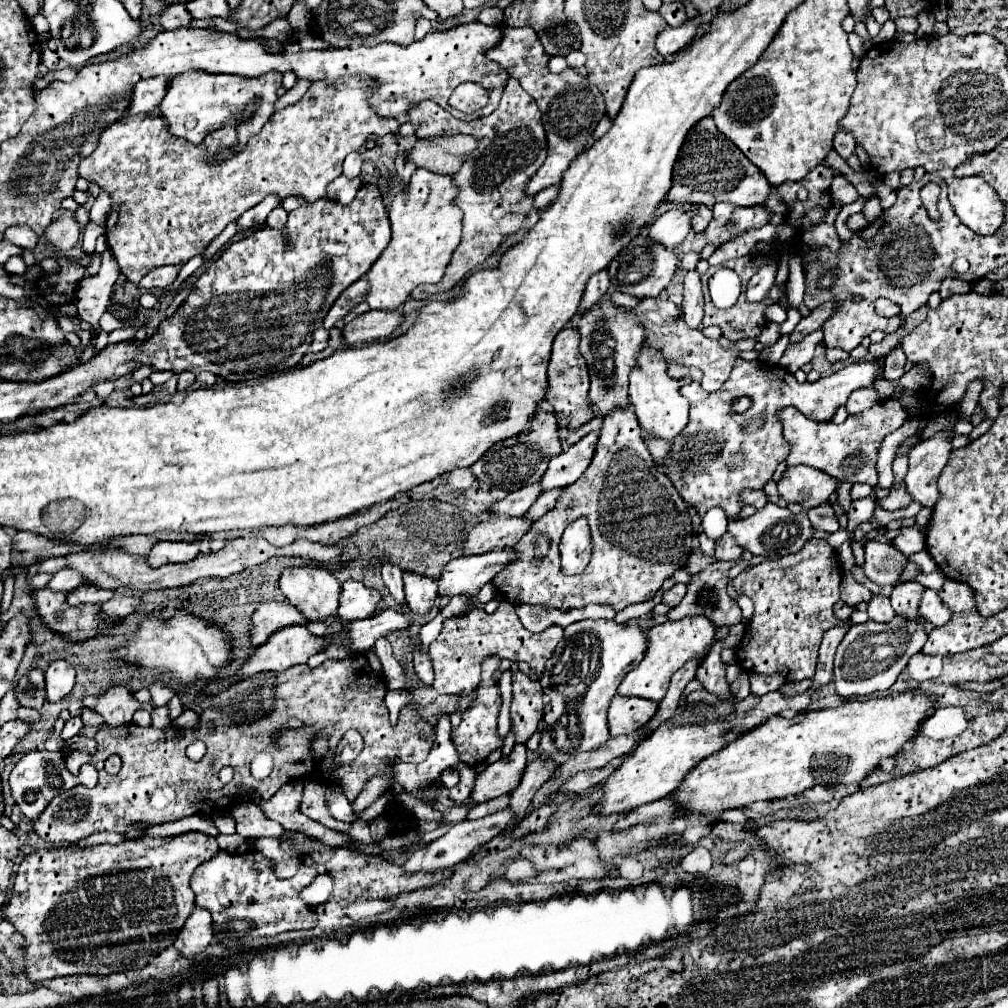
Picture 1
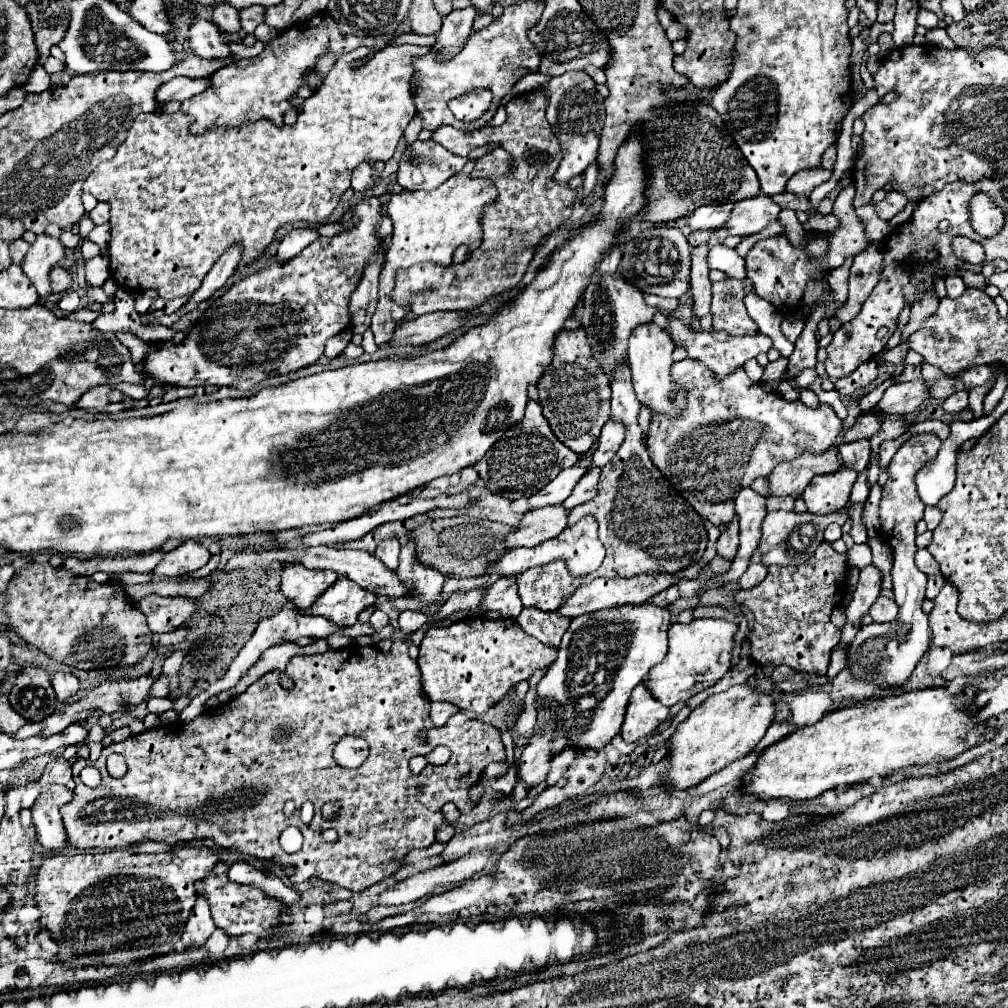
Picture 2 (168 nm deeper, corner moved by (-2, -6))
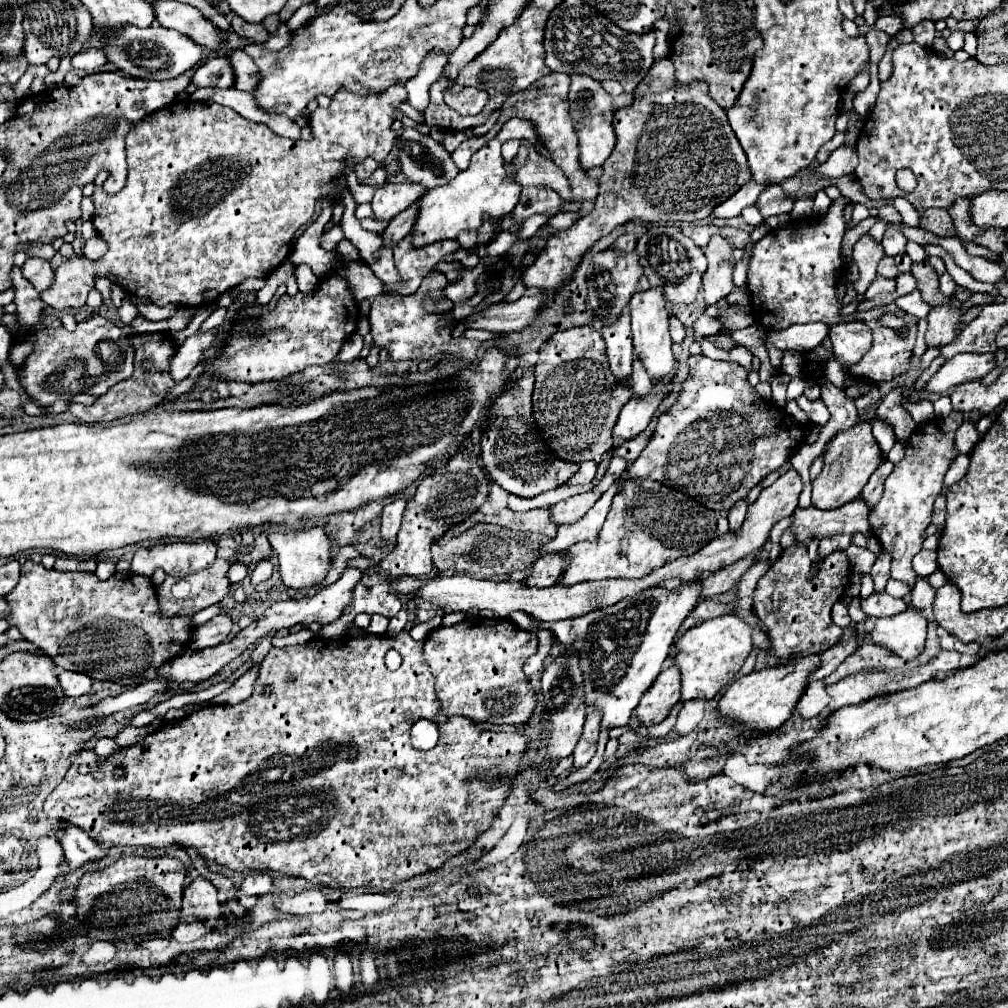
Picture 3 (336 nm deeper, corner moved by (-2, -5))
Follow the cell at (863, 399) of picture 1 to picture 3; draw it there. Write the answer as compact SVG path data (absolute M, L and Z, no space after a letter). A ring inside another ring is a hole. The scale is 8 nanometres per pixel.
M957 354L925 386L927 392L945 394L967 380L979 380L995 368L993 354Z

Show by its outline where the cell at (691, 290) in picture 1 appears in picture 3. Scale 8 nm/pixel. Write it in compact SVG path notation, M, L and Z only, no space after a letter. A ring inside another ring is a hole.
M713 236L703 248L709 262L703 276L703 294L707 304L723 300L733 290L733 250L735 246L731 246L723 236Z

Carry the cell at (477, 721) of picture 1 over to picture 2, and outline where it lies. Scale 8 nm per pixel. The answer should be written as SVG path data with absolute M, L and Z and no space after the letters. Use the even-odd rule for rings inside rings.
M395 639L389 653L381 653L377 647L359 647L351 643L345 649L329 649L323 655L297 655L287 663L283 675L293 679L293 689L281 687L281 671L273 669L247 687L245 693L231 701L205 709L197 719L189 723L171 723L155 729L147 729L139 735L131 735L121 743L111 743L101 751L97 761L79 759L73 763L73 779L77 783L75 797L61 807L67 839L77 849L125 849L139 841L165 841L187 843L191 839L211 837L217 845L237 849L243 855L257 859L273 859L281 867L293 865L295 875L289 877L291 885L303 883L309 877L335 881L349 891L363 891L381 879L397 871L393 861L399 861L415 847L429 847L435 841L437 825L445 823L441 807L453 801L461 813L467 813L477 801L467 797L467 789L481 779L483 769L493 761L505 761L505 745L499 729L477 719L464 720L459 711L443 727L431 729L427 741L421 741L416 732L428 727L430 700L421 687L421 671L407 653L409 643ZM245 721L255 721L257 733L245 737L241 727ZM279 727L291 729L289 739L283 743L271 743L273 731ZM359 735L369 743L369 757L357 769L339 767L333 759L333 749L341 737ZM435 745L445 745L451 757L445 765L427 765L419 775L411 775L409 761L415 755L427 755ZM111 753L119 753L127 761L127 773L123 779L115 779L107 773L105 761ZM93 765L101 773L101 783L89 789L79 781L79 771ZM305 801L315 805L311 823L301 823L299 809ZM337 801L341 807L333 819L321 817L323 803ZM295 825L301 829L305 841L303 847L287 855L279 847L279 835L285 827ZM335 829L335 841L323 841L319 831Z

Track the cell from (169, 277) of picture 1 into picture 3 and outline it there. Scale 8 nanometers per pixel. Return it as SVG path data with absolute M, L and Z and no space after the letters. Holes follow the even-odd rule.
M125 302L117 312L119 312L119 320L121 320L123 324L131 324L131 320L139 314L139 312L137 312L137 306L135 306L133 302Z

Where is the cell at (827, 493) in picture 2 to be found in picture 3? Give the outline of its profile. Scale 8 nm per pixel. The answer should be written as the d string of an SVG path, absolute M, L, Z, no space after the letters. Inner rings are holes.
M867 422L857 424L849 430L837 432L823 452L823 470L813 480L813 506L821 510L839 508L855 498L861 496L863 486L867 484L869 476L885 462L877 440L871 434L871 426Z

